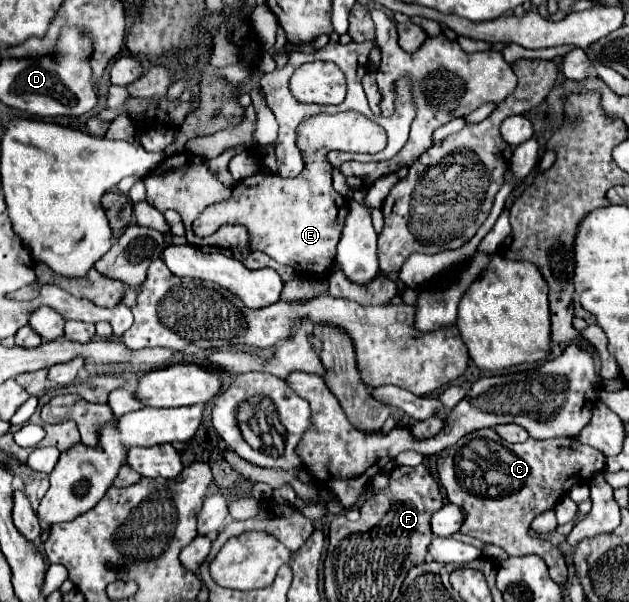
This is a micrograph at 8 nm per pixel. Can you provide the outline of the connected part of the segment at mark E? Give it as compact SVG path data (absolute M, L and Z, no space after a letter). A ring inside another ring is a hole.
M345 111L335 115L313 115L299 125L297 145L305 157L305 169L293 179L281 179L277 175L257 173L239 181L233 187L233 197L223 203L207 207L193 223L193 231L199 237L215 233L223 223L239 223L249 229L249 243L253 251L261 251L279 263L313 269L329 269L335 259L335 247L341 239L343 223L347 217L347 201L335 193L331 185L331 165L325 155L333 149L345 147L346 152L377 153L387 145L387 133L381 125L367 119L357 111Z

